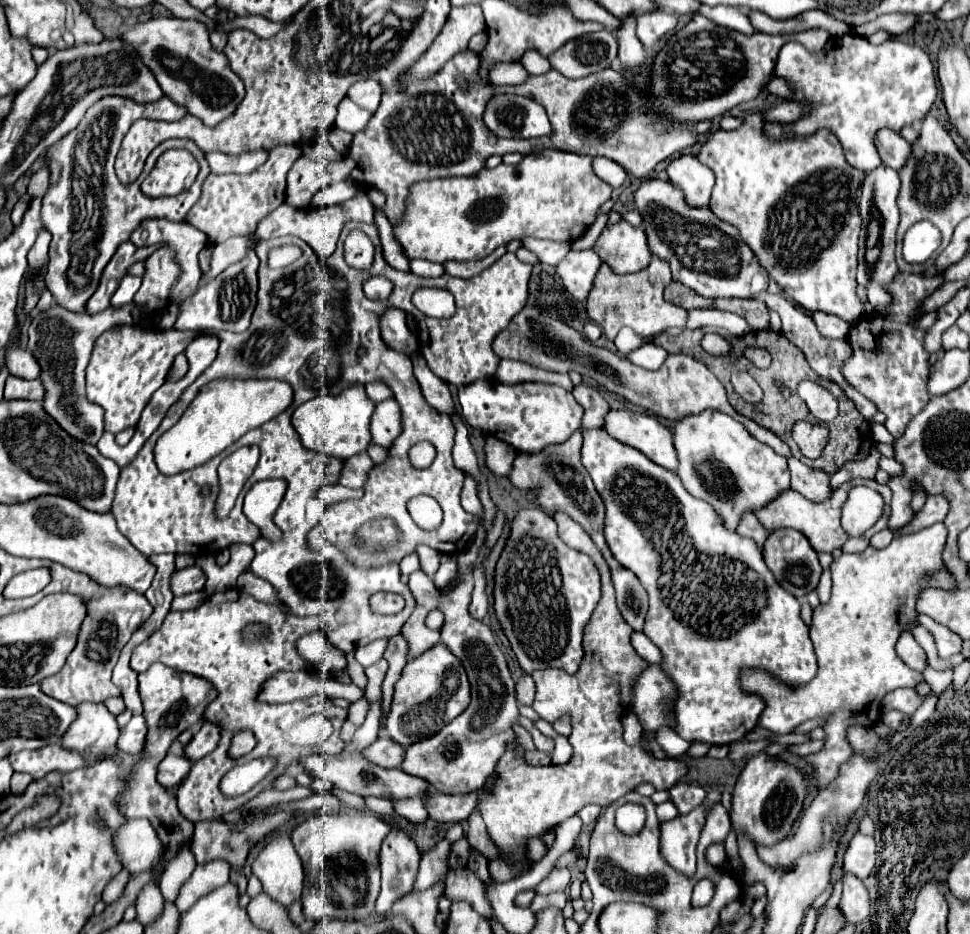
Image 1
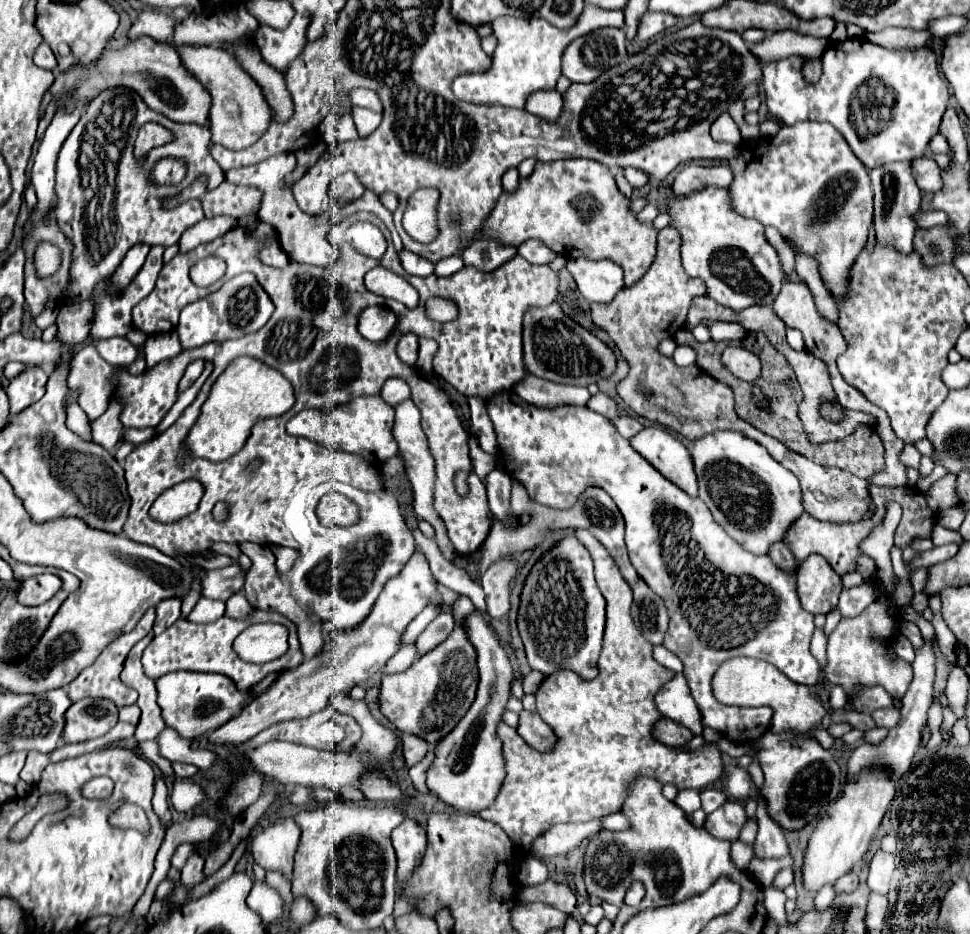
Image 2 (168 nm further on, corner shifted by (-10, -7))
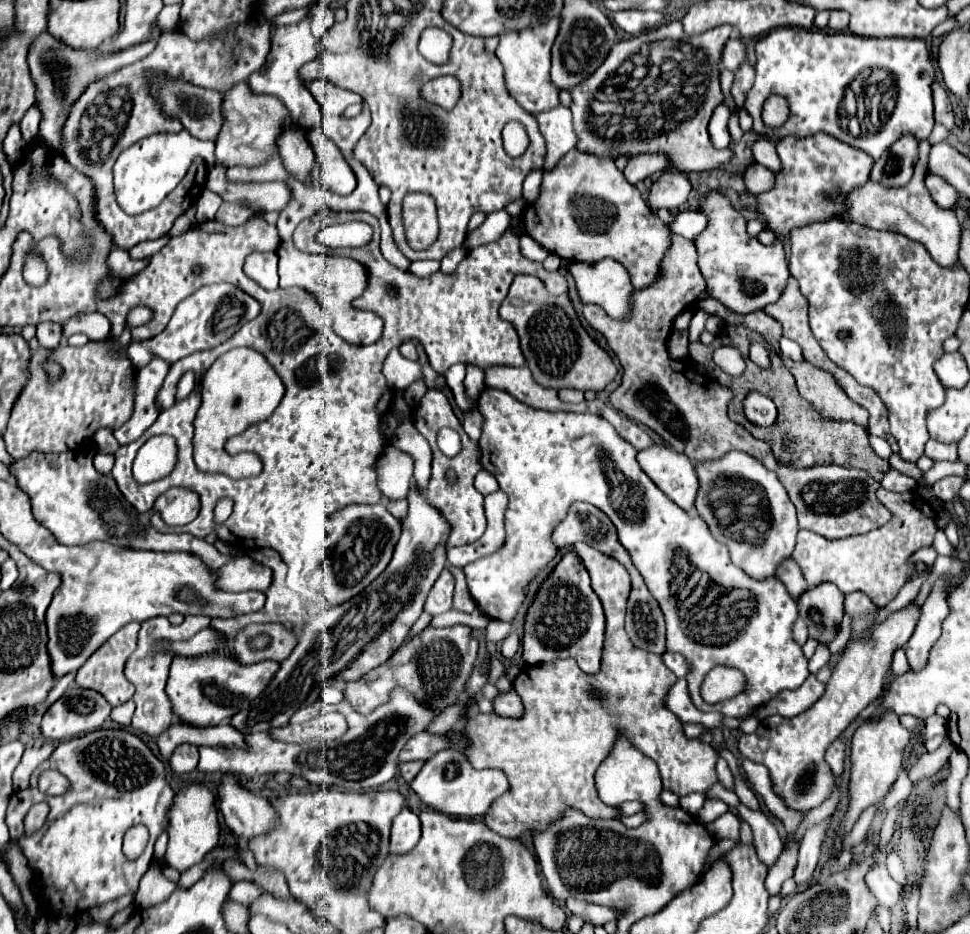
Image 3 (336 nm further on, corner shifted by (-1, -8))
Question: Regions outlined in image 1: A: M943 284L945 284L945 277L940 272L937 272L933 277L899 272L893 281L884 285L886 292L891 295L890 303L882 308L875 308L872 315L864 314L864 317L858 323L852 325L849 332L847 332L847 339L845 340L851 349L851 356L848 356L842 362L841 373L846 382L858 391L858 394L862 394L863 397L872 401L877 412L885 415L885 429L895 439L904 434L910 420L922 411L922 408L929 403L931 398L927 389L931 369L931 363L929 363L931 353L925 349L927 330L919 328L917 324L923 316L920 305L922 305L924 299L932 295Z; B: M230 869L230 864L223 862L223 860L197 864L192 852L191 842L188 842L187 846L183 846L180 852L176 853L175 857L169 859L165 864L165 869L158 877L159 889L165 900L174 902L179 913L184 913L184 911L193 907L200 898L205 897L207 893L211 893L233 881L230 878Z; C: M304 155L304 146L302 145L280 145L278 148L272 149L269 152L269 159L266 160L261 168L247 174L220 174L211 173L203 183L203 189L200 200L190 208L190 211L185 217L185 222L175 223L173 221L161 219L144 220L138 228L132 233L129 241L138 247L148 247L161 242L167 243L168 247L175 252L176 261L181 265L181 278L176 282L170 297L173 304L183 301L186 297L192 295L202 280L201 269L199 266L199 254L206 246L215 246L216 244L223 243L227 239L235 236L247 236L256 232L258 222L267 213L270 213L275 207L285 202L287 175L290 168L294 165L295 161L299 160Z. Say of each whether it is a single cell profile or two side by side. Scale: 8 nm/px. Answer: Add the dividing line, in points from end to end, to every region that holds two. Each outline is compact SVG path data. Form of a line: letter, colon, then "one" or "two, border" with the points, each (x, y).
A: one
B: two, border (197, 864), (179, 887), (174, 901)
C: two, border (185, 222), (190, 226), (192, 225), (203, 230), (208, 235), (209, 245)

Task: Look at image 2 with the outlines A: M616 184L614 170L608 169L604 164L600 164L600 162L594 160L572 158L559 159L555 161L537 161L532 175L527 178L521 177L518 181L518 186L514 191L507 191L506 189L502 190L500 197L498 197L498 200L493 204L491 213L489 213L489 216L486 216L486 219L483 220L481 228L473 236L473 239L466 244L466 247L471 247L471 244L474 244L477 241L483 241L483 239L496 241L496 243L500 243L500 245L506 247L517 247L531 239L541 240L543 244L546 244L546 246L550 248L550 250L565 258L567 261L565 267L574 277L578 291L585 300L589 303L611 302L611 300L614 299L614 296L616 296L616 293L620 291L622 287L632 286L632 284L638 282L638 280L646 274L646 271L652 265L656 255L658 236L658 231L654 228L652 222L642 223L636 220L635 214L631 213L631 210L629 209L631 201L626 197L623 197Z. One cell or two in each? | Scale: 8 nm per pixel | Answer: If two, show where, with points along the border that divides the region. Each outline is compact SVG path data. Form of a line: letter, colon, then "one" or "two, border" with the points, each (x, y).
A: two, border (567, 261), (577, 257), (593, 260), (610, 259), (622, 270), (624, 286)

